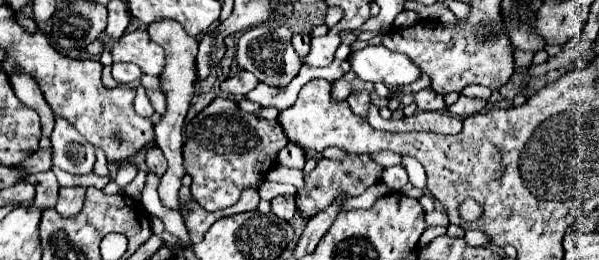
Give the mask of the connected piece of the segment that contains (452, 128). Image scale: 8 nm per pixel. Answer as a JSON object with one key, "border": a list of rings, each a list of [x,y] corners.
{"border":[[[371,104],[367,110],[367,122],[379,130],[395,130],[395,132],[409,132],[409,130],[423,130],[423,132],[439,132],[439,134],[457,134],[463,128],[461,118],[445,114],[445,112],[417,112],[411,118],[399,120],[383,120],[377,112],[377,106]]]}

